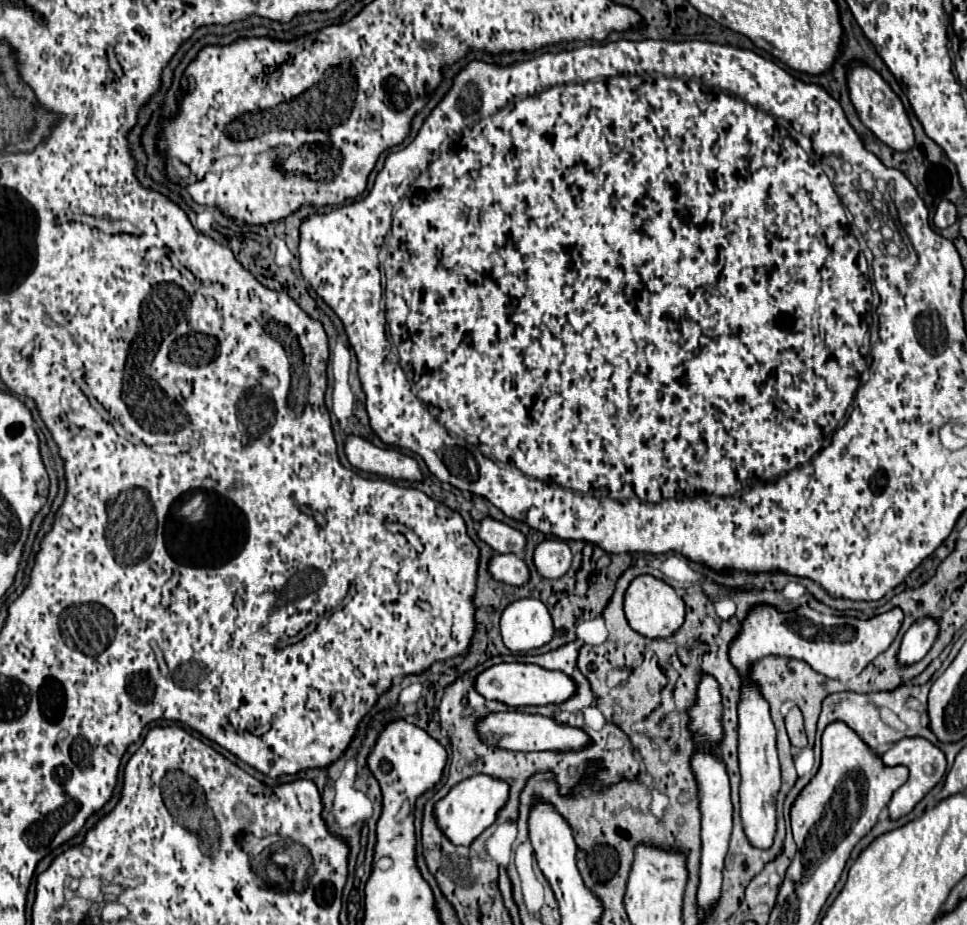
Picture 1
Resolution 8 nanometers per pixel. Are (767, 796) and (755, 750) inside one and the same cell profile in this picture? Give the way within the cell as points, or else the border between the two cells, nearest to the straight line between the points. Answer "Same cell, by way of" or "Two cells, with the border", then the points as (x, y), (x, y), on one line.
Same cell, by way of (759, 772)

